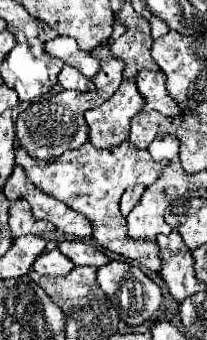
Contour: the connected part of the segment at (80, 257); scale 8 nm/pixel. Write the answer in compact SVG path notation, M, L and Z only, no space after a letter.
M64 240L64 242L58 244L58 250L66 258L70 258L74 262L74 266L94 266L94 268L100 268L100 266L106 266L110 262L110 258L102 250L98 250L92 244L80 242L80 240Z

